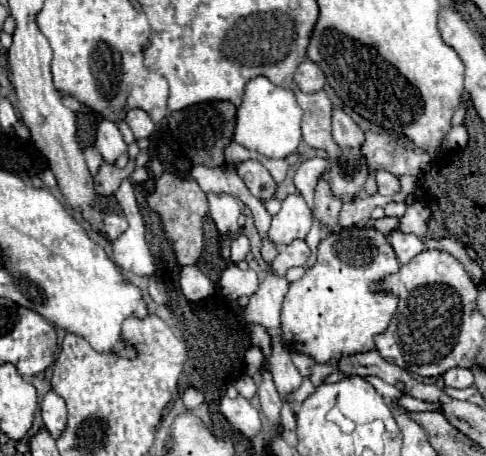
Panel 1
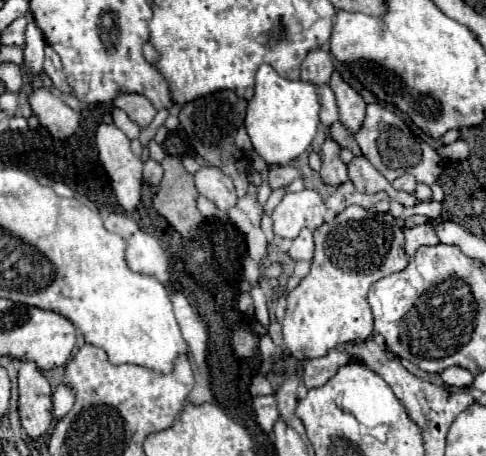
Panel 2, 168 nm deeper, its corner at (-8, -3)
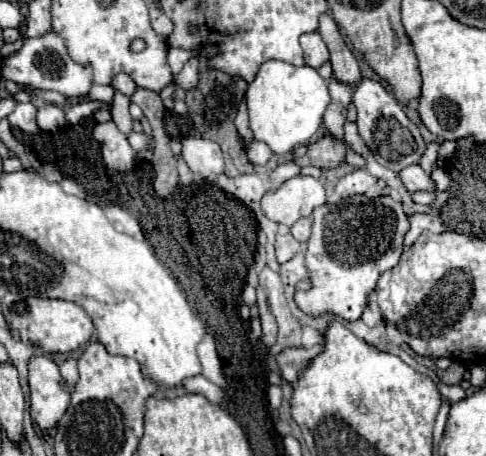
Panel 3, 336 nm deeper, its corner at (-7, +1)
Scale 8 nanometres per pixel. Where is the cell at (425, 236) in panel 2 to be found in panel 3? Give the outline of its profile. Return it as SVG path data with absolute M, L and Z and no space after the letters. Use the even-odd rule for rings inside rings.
M429 213L411 215L411 217L409 217L409 223L411 223L411 227L409 227L409 231L405 233L405 247L411 247L423 231L433 231L433 233L441 233L441 231L443 231L443 225L441 225L439 217L429 215Z

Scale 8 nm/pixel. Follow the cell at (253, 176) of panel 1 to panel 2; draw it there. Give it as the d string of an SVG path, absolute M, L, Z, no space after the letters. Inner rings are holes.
M294 165L272 167L268 173L268 183L272 189L280 189L280 187L288 187L296 177L300 177L300 171Z

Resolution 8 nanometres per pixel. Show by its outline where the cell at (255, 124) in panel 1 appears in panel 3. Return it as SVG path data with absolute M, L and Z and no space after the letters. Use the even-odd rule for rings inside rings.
M265 61L253 83L245 93L249 107L249 121L255 141L263 141L275 155L287 155L299 145L307 145L309 139L319 131L323 113L329 105L327 81L323 81L317 69L307 65L295 67L285 61Z

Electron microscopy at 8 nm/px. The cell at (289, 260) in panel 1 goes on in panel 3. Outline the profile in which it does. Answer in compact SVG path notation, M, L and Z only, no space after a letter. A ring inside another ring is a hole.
M311 217L299 219L299 221L291 227L291 233L293 233L293 237L295 237L299 243L307 243L307 241L309 241L309 233L311 233Z

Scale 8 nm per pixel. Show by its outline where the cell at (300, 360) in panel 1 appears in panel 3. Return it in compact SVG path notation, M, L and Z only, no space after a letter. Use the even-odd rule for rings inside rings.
M315 345L311 349L287 349L283 351L279 357L277 357L277 363L279 363L279 369L281 369L281 375L291 383L295 385L301 371L309 367L309 363L323 351L323 345Z

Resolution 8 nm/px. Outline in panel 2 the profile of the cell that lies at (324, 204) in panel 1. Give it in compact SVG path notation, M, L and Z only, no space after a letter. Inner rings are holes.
M326 137L324 145L322 145L320 175L322 175L324 183L328 183L328 185L340 185L340 183L344 183L348 179L346 165L340 159L340 145L332 137Z

